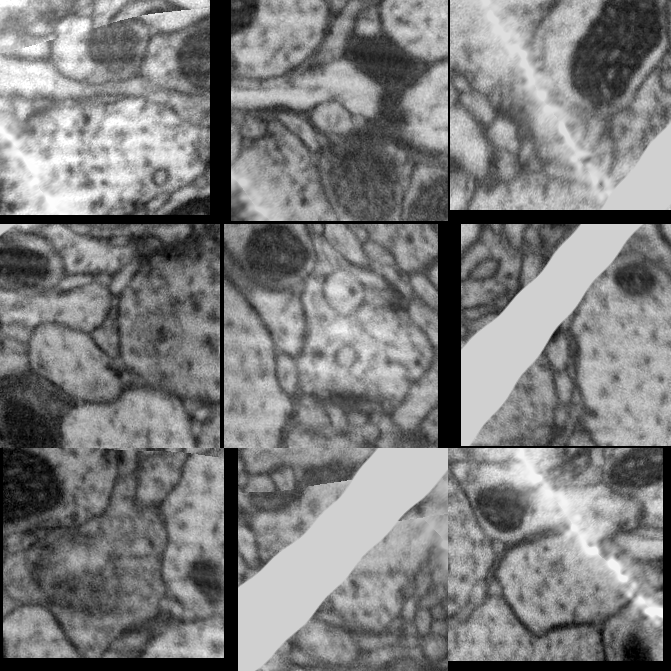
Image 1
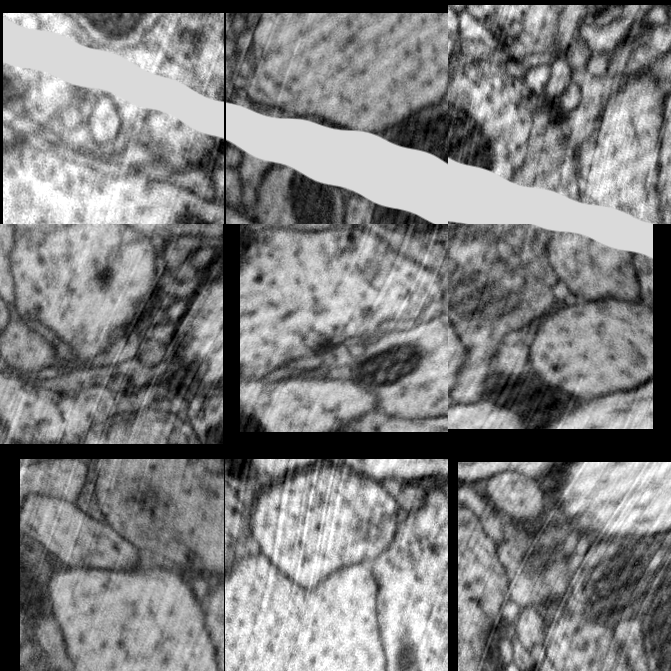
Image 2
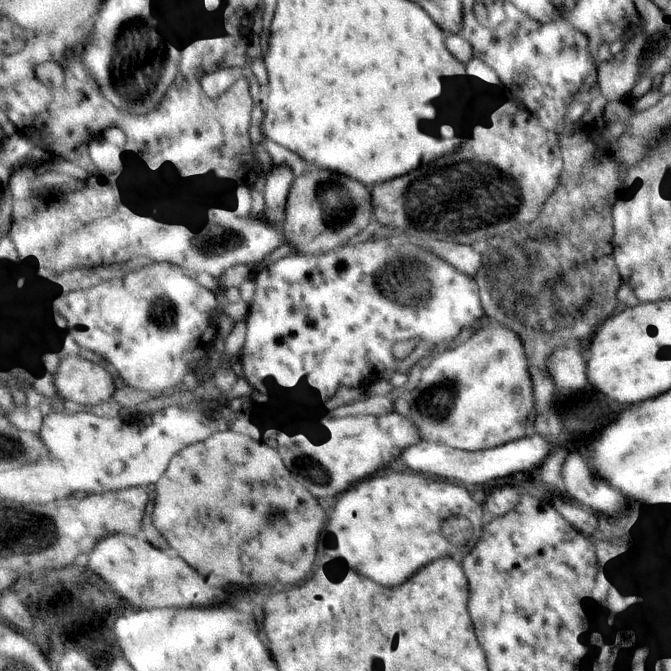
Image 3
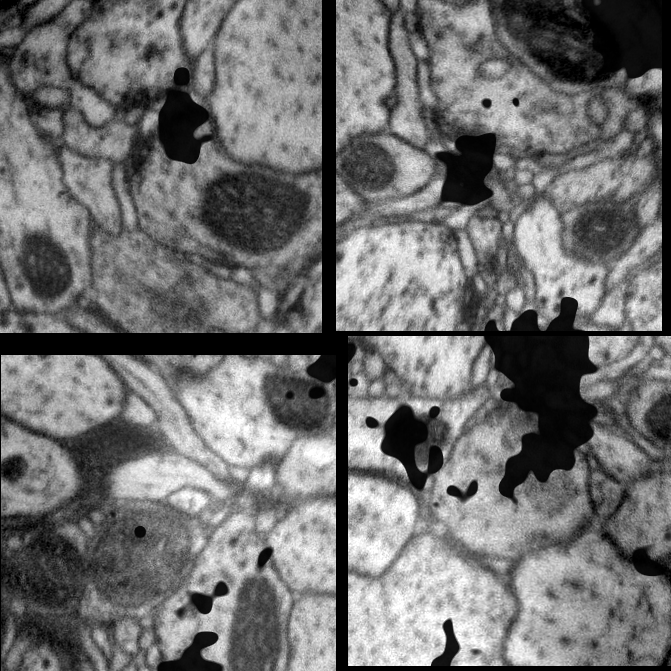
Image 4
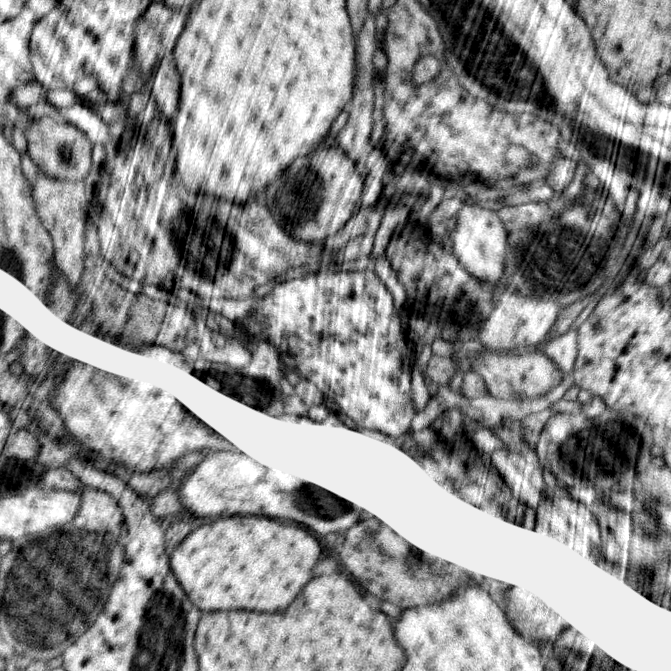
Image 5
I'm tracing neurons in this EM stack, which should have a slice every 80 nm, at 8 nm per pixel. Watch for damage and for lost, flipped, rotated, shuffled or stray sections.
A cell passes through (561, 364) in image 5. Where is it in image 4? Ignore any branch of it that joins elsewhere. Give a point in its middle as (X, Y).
(611, 312)

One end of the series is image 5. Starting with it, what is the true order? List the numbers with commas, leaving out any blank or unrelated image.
5, 4, 1, 2, 3

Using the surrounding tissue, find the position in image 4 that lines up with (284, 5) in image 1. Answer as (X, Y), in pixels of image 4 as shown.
(243, 408)

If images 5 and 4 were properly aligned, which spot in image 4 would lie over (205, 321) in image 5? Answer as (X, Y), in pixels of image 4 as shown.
(262, 296)

